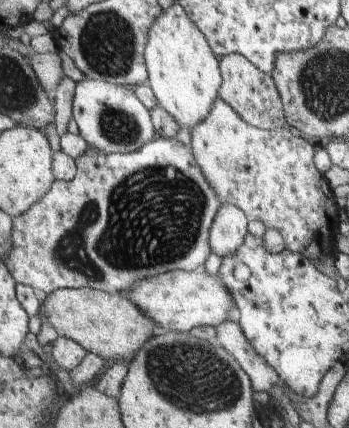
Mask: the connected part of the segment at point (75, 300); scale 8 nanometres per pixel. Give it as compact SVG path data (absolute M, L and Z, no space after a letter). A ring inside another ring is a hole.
M67 288L53 291L46 295L43 299L44 306L41 305L40 316L43 314L47 317L46 321L49 325L53 325L57 329L60 336L73 339L82 345L89 355L99 355L107 361L116 359L118 361L128 362L133 359L136 352L144 346L144 344L153 336L159 335L160 328L153 319L149 319L127 294L111 293L101 290L85 288Z

